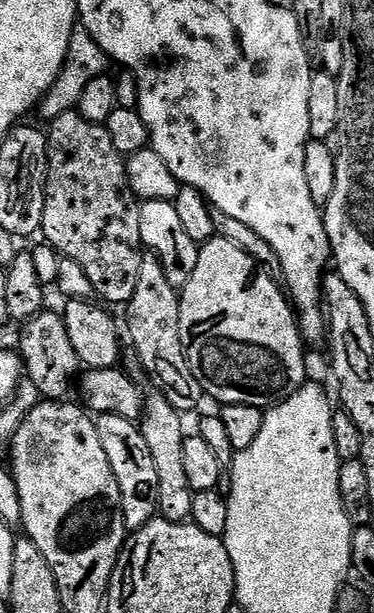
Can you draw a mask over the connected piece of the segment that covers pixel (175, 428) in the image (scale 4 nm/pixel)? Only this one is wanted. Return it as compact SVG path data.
M150 392L145 395L140 425L144 441L152 451L152 461L156 463L156 476L160 476L160 492L158 493L158 514L169 522L190 522L192 500L196 491L188 484L188 476L184 472L184 440L187 431L182 431L183 415L164 395Z

